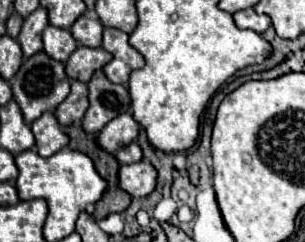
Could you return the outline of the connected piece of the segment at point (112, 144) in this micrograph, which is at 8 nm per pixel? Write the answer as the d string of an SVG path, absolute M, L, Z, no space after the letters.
M123 113L123 115L115 117L113 121L109 121L97 133L97 143L103 151L115 153L117 149L121 149L121 147L129 145L131 141L135 141L137 133L139 133L139 125L131 117L131 113Z

